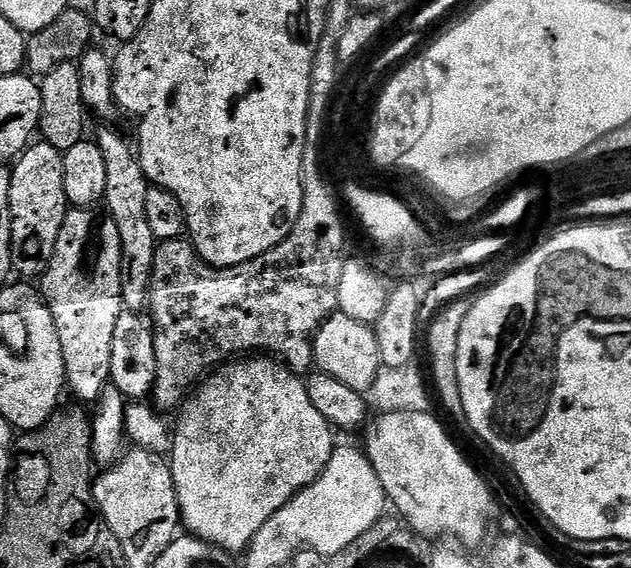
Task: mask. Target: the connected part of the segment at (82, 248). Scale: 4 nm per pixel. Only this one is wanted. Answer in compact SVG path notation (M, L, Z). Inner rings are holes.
M72 208L69 209L66 220L62 224L62 232L58 232L58 244L54 248L54 256L50 260L47 272L42 276L42 297L44 303L50 308L50 312L54 316L54 324L58 332L58 340L62 344L62 356L64 357L64 372L65 381L69 391L76 394L77 401L84 404L89 404L96 399L96 401L103 395L103 391L110 382L111 370L111 342L114 340L115 325L122 311L125 309L124 305L124 253L122 252L122 240L118 236L118 224L114 224L114 220L106 212L99 214L99 209L96 208Z

